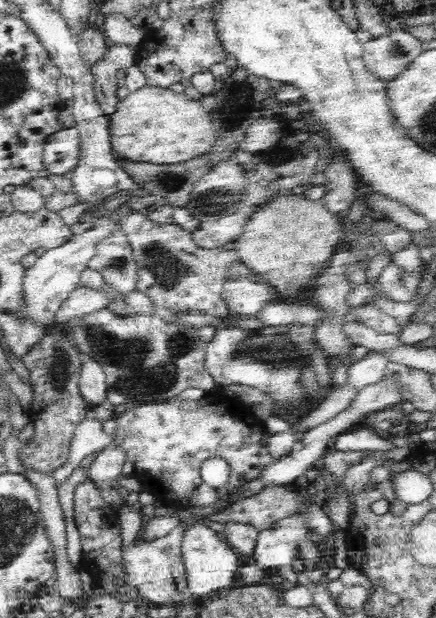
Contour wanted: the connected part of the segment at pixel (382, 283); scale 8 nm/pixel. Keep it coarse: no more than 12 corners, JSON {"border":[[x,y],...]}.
{"border":[[392,261],[375,284],[379,295],[414,300],[420,285],[416,272]]}

